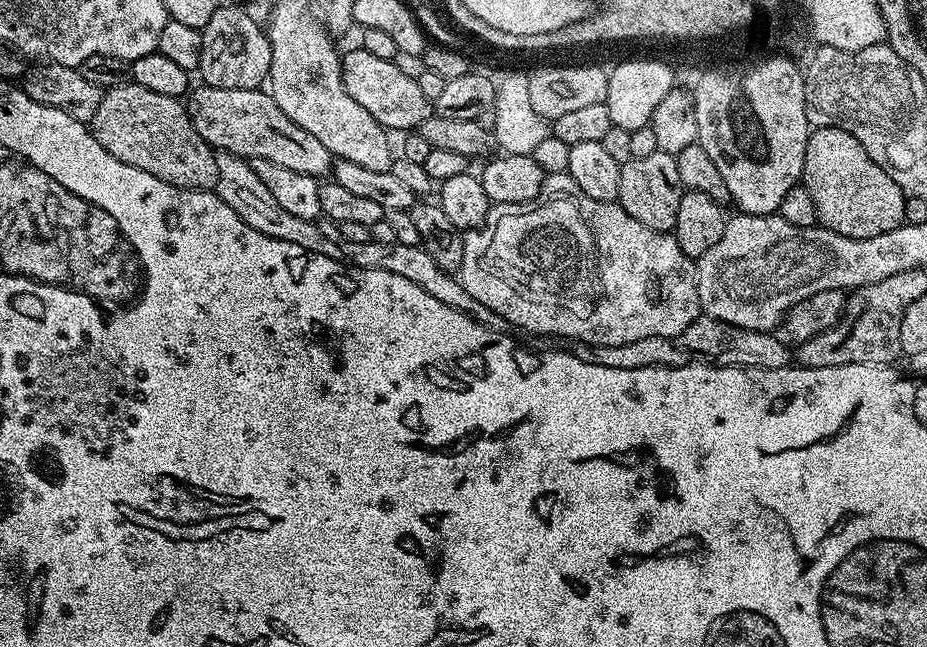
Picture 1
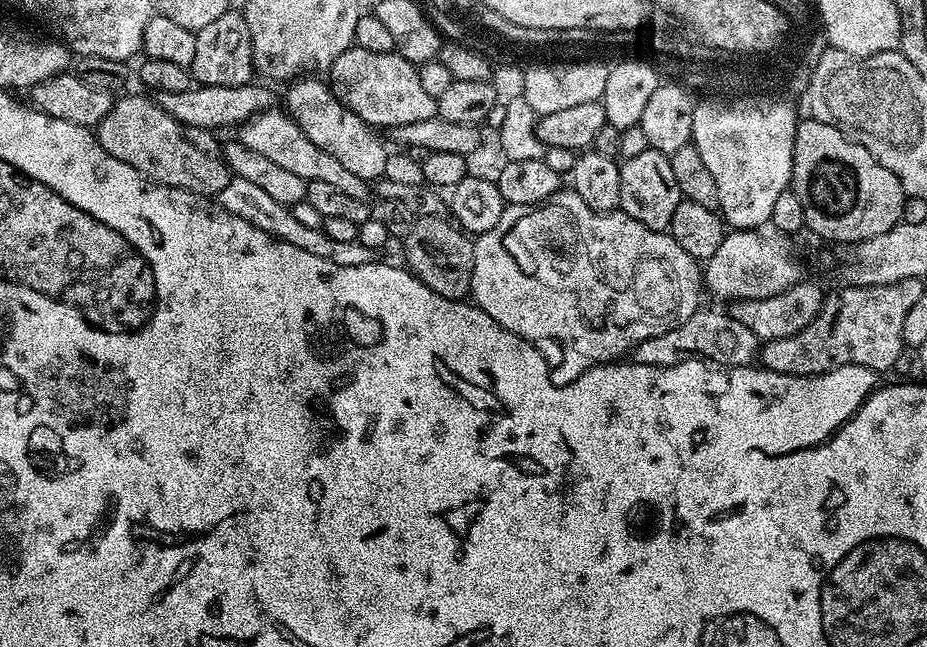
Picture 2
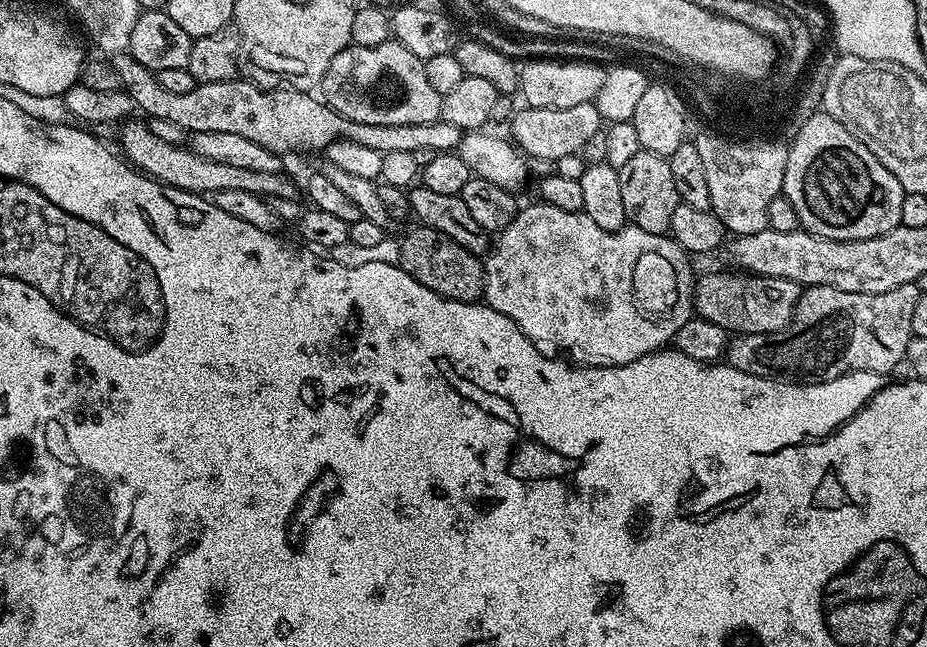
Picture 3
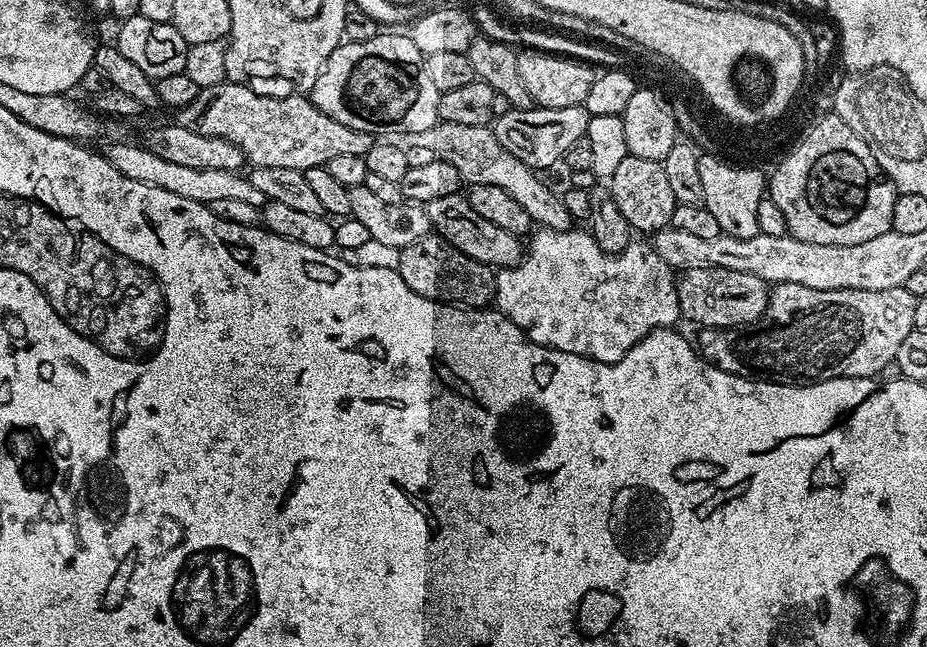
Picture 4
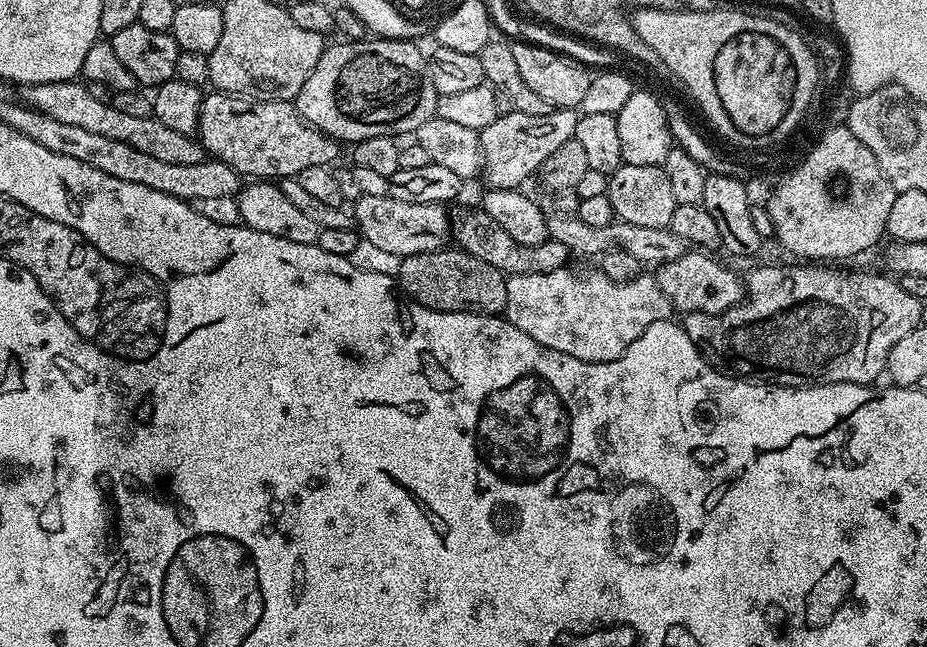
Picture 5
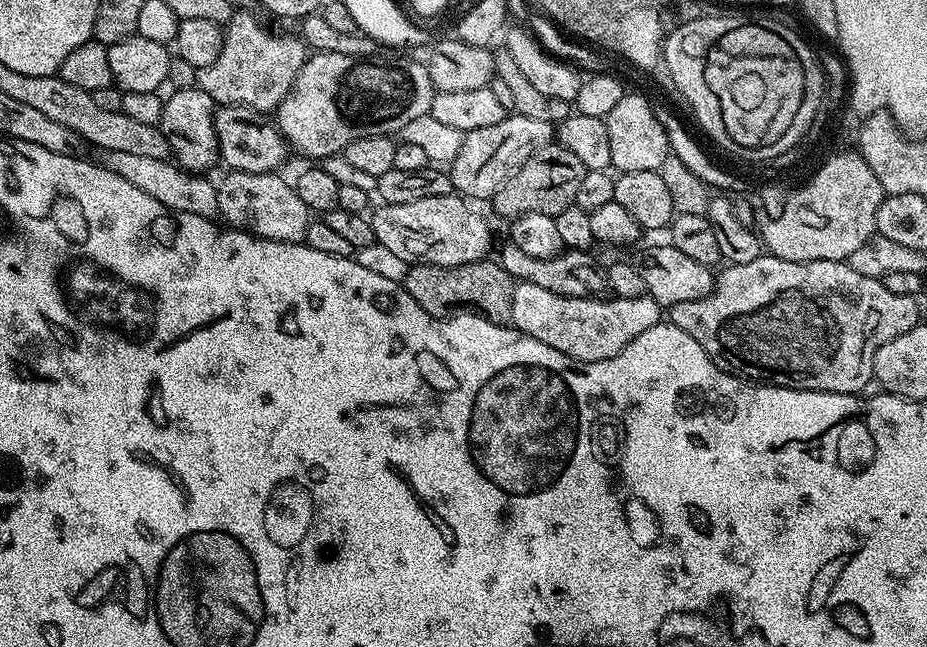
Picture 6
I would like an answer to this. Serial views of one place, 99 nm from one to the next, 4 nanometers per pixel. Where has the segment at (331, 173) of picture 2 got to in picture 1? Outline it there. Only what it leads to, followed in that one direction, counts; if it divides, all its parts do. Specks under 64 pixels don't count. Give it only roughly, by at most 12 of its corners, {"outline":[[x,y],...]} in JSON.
{"outline":[[260,88],[191,89],[192,125],[213,150],[298,174],[334,158]]}

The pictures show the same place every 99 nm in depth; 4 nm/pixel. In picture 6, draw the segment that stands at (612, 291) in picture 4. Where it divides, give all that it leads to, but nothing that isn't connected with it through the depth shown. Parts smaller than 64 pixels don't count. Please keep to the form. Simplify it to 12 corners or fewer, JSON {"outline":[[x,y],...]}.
{"outline":[[517,283],[511,327],[575,360],[614,358],[661,323],[653,296]]}

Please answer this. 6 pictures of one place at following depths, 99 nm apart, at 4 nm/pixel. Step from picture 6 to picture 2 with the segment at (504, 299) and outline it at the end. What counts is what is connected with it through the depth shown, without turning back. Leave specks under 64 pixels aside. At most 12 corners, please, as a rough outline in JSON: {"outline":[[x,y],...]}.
{"outline":[[443,215],[415,217],[408,271],[434,294],[471,293],[473,237]]}

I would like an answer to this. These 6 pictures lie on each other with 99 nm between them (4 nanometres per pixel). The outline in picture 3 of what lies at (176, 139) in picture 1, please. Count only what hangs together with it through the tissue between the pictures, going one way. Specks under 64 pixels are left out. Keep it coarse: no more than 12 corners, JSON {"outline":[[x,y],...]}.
{"outline":[[129,119],[119,151],[161,184],[288,200],[280,172],[210,162]]}

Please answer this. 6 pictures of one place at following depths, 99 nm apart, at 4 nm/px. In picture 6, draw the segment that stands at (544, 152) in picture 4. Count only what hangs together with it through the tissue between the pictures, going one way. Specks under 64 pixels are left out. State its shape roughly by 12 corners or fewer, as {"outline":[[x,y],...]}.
{"outline":[[515,114],[465,132],[452,187],[491,201],[553,140],[553,124]]}

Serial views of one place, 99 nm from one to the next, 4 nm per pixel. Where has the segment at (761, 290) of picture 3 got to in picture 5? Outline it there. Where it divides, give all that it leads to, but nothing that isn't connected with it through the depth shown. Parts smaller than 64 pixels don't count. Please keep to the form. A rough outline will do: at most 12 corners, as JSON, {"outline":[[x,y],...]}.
{"outline":[[704,250],[655,269],[677,313],[718,314],[745,281]]}

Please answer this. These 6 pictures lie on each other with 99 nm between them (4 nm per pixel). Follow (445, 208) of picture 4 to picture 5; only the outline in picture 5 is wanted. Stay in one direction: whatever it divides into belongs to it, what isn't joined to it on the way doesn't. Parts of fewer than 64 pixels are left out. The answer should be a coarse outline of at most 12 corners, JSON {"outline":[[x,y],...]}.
{"outline":[[483,207],[450,212],[460,251],[507,277],[569,263],[562,242],[522,246]]}

